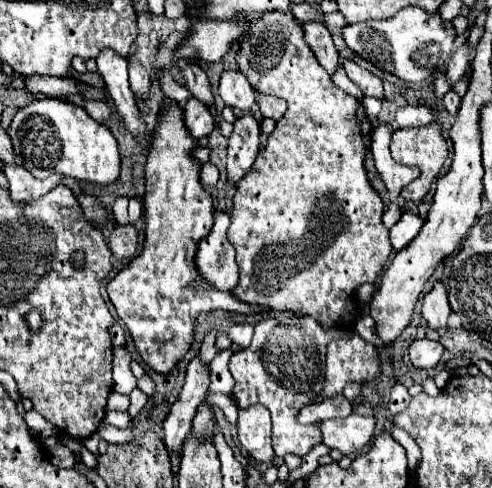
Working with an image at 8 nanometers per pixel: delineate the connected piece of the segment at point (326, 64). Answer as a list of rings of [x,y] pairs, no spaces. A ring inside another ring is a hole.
[[[304,23],[304,33],[318,63],[328,71],[328,75],[334,75],[338,69],[338,51],[332,43],[330,31],[320,23]]]

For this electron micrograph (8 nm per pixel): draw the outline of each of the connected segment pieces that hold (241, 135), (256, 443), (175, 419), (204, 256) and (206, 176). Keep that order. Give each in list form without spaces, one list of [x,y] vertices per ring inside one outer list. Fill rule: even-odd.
[[[242,115],[234,123],[228,141],[228,181],[238,183],[256,161],[260,149],[260,121],[254,115]]]
[[[250,405],[238,411],[238,441],[256,461],[270,463],[274,449],[270,445],[270,411],[264,405]]]
[[[194,357],[188,363],[186,371],[186,383],[178,395],[178,399],[170,405],[170,411],[164,419],[164,441],[168,451],[180,453],[184,437],[190,433],[190,425],[194,419],[194,413],[198,405],[204,401],[204,395],[208,391],[208,367],[200,363],[198,357]]]
[[[224,209],[214,211],[212,231],[198,243],[194,257],[196,271],[212,289],[230,291],[238,283],[238,265],[234,261],[234,247],[226,241],[230,217]],[[224,259],[224,261],[222,261]]]
[[[210,162],[202,164],[200,169],[200,181],[204,187],[214,187],[220,179],[220,171]]]

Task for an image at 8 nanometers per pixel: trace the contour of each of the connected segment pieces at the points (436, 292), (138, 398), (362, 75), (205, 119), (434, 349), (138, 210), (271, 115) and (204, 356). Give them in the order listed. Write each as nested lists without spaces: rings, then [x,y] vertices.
[[[436,281],[432,291],[426,293],[422,299],[422,315],[432,329],[438,329],[438,327],[448,325],[450,313],[452,313],[452,309],[450,309],[450,303],[446,297],[446,285],[442,281]]]
[[[138,387],[130,393],[130,417],[136,417],[138,411],[148,403],[148,395],[142,393]]]
[[[346,59],[346,61],[344,61],[344,69],[346,69],[348,77],[362,89],[362,93],[364,93],[366,97],[384,99],[382,81],[380,81],[378,75],[374,75],[374,73],[368,71],[368,69],[362,69],[362,67],[356,65],[352,59]]]
[[[194,97],[188,99],[188,103],[184,105],[184,121],[186,121],[190,135],[196,139],[208,137],[214,129],[214,115],[202,101]]]
[[[416,339],[410,345],[410,361],[416,369],[434,369],[440,363],[444,347],[432,339]]]
[[[130,197],[130,207],[128,207],[128,223],[140,225],[142,221],[142,199],[140,197]]]
[[[258,95],[258,105],[264,117],[278,121],[284,113],[286,113],[286,101],[284,99],[276,99],[272,95]]]
[[[208,331],[206,337],[204,337],[204,341],[202,341],[202,345],[200,345],[200,351],[198,351],[198,357],[200,357],[204,363],[210,363],[210,361],[214,359],[214,355],[218,353],[214,341],[216,341],[216,331]]]

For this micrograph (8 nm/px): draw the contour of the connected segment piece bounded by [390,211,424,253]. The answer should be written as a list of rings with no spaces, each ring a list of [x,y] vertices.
[[[402,213],[400,221],[390,229],[390,243],[394,247],[394,253],[398,253],[402,247],[406,247],[420,231],[424,219],[414,213]]]

